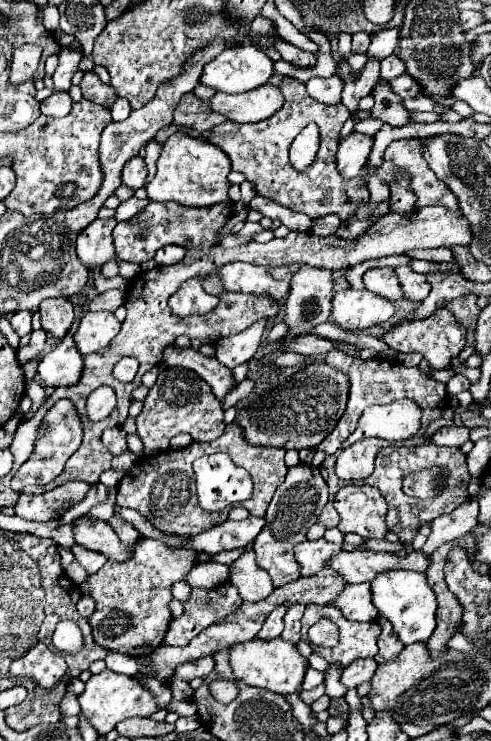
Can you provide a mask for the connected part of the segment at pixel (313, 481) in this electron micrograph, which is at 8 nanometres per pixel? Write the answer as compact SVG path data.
M306 463L288 469L286 481L276 489L276 495L266 511L266 525L254 539L256 563L268 571L274 587L282 587L300 577L300 563L296 563L294 547L306 539L308 527L316 523L320 511L328 503L328 487L318 469L310 469Z

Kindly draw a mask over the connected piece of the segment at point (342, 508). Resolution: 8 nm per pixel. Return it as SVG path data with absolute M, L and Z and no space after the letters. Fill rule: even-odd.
M348 485L336 493L334 507L340 513L338 529L358 533L362 539L384 539L388 533L388 507L376 487Z

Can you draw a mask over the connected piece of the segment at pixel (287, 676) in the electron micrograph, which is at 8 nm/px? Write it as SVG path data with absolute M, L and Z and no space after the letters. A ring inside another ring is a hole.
M280 637L272 639L272 641L252 639L248 643L236 643L230 649L230 665L232 665L236 679L244 681L246 685L268 689L268 691L274 691L280 695L300 691L304 673L308 669L308 661L298 653L296 645L292 645Z

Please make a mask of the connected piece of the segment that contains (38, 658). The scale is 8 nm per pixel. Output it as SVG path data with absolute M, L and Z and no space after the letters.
M36 645L20 659L14 659L10 665L10 675L28 675L44 689L52 689L62 679L64 671L64 657L52 653L46 645Z

